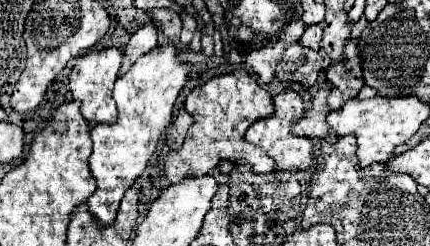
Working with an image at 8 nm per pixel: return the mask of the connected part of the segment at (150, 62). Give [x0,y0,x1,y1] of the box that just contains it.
[87,43,191,225]

